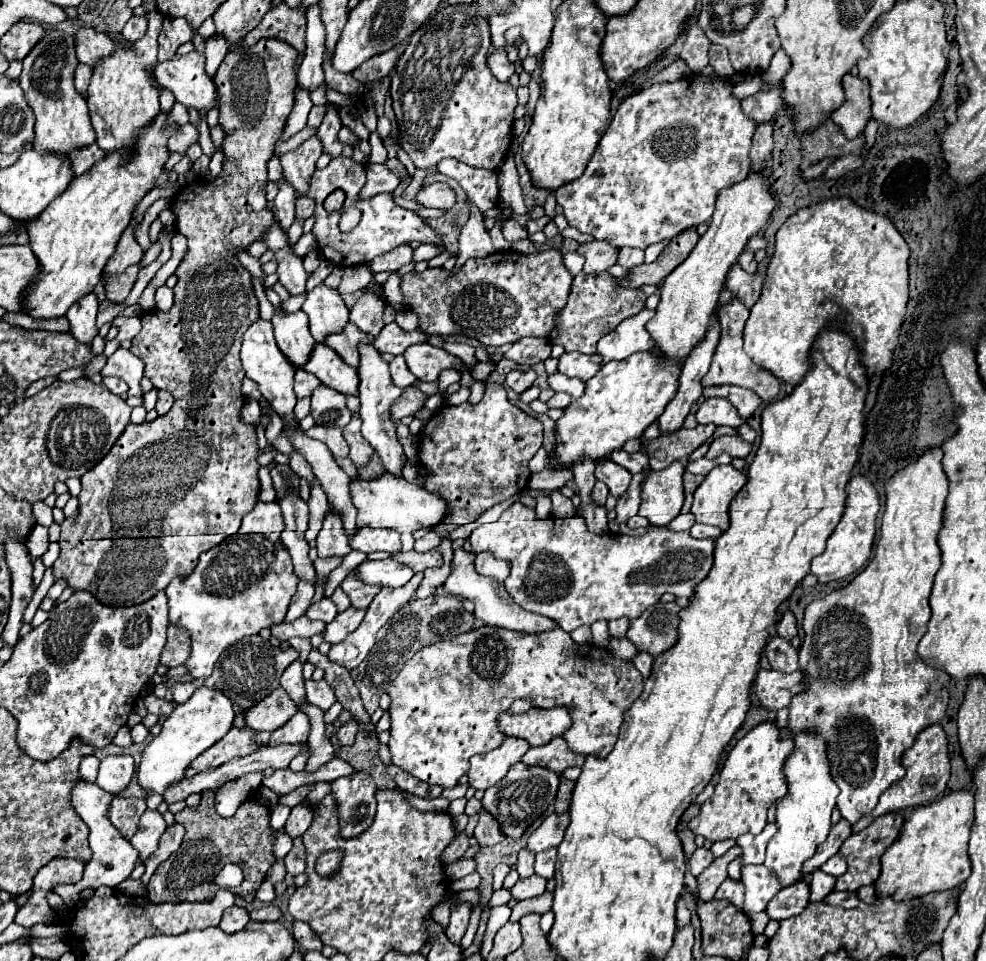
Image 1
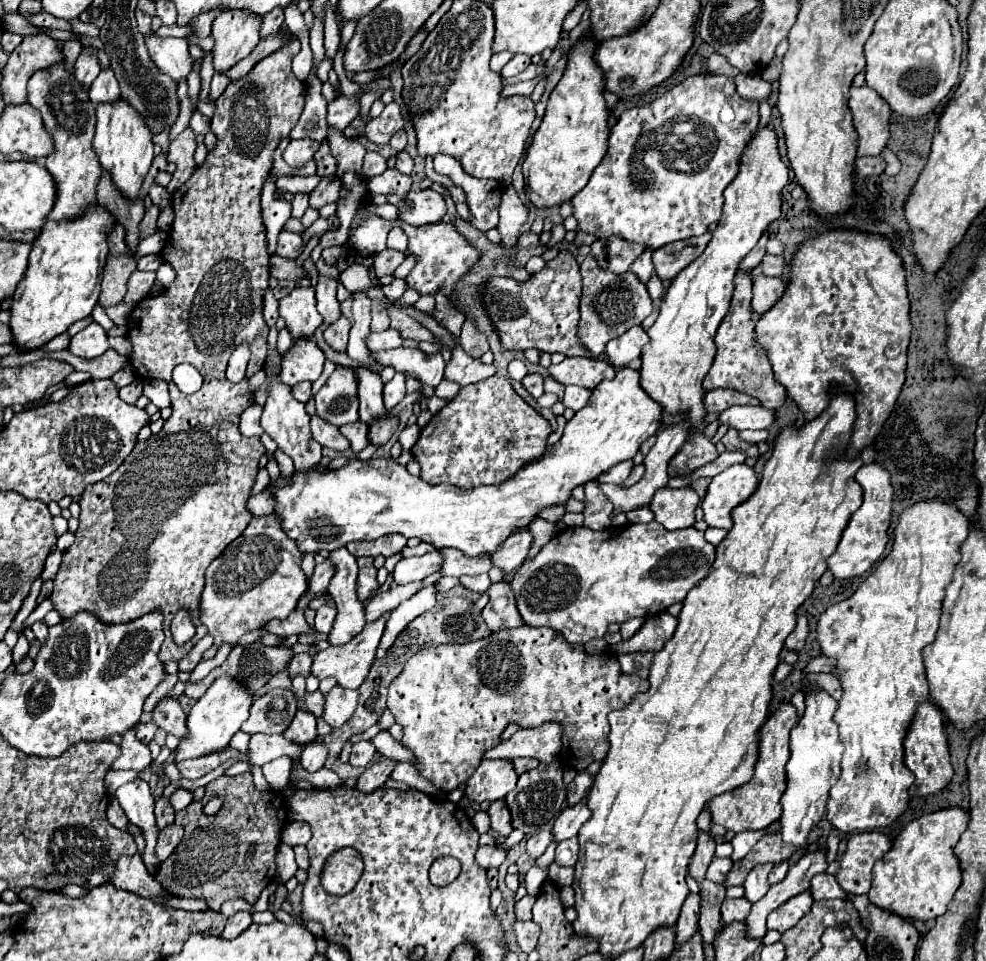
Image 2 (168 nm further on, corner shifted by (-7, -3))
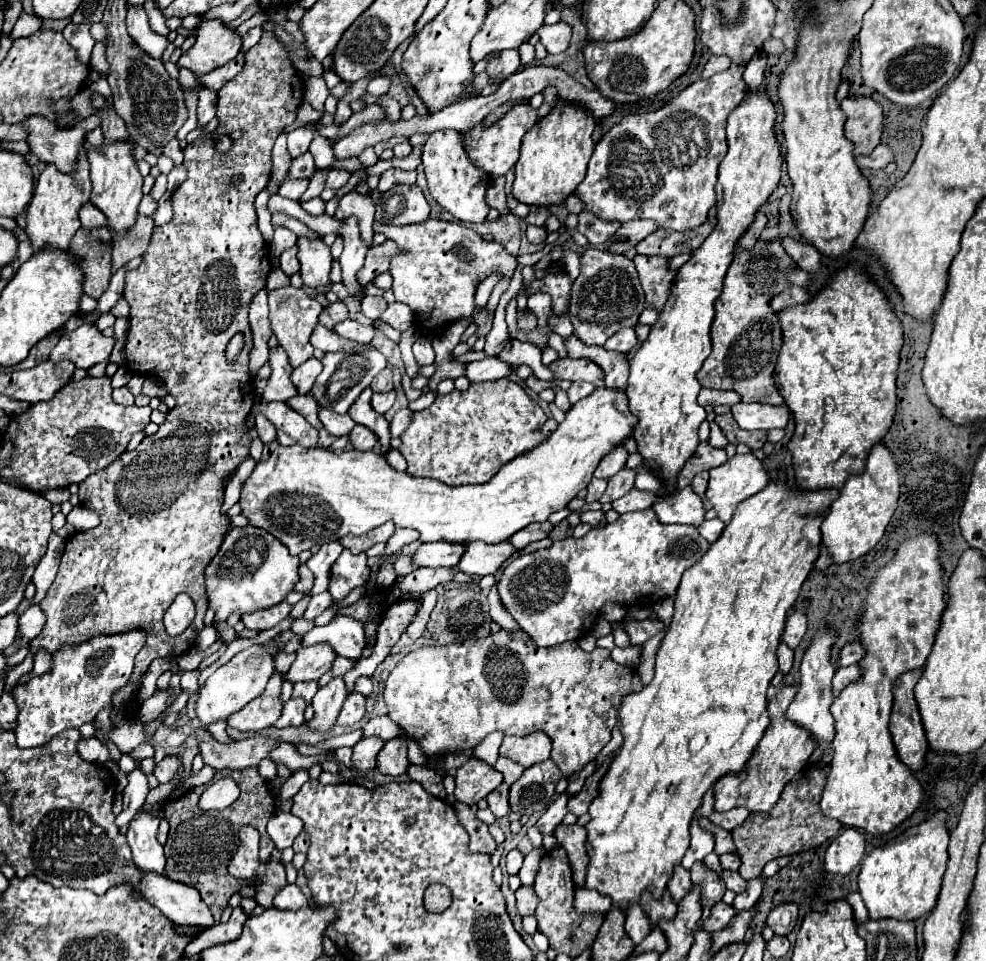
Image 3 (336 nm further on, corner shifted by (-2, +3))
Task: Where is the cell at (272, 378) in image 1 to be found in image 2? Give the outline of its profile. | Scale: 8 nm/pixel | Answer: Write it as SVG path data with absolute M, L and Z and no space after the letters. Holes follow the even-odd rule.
M280 371L270 381L268 401L264 405L264 413L262 413L260 425L278 443L278 447L288 457L292 457L296 471L310 471L322 459L322 453L320 453L322 447L320 447L320 443L316 443L316 439L312 439L310 415L306 413L306 405L304 403L296 403L296 399L292 399L292 387L286 385L286 383L280 383Z

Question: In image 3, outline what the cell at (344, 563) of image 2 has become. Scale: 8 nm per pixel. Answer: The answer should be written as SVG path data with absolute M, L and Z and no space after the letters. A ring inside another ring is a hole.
M335 615L329 625L313 627L313 631L303 635L301 645L307 647L315 643L329 643L337 655L357 661L365 647L365 631L363 625L359 625L359 621Z

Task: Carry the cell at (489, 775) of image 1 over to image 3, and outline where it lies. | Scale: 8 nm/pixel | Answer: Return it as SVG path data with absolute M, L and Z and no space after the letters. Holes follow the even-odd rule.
M467 759L455 775L455 799L465 805L477 805L493 789L499 787L503 775L479 759Z

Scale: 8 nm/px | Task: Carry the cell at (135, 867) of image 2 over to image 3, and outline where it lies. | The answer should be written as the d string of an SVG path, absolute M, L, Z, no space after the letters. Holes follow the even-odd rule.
M143 873L143 897L165 917L169 917L175 925L197 925L211 927L215 925L211 909L199 897L199 891L191 885L175 883L167 877L159 877L155 873Z

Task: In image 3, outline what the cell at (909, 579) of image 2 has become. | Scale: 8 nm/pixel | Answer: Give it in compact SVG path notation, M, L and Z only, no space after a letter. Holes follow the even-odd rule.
M927 535L903 541L893 561L879 569L857 627L861 643L867 649L867 655L859 663L863 677L845 687L831 705L837 735L833 739L835 755L821 797L821 811L845 827L863 829L869 835L885 835L921 805L921 783L899 761L889 733L891 687L901 673L925 665L943 609L939 543Z

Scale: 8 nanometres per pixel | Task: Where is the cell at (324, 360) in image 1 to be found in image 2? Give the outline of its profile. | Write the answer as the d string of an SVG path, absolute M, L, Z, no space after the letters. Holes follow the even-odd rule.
M348 367L350 371L356 371L358 379L358 401L360 401L360 421L370 421L378 415L384 415L384 403L382 403L382 381L380 375L366 371L364 367Z

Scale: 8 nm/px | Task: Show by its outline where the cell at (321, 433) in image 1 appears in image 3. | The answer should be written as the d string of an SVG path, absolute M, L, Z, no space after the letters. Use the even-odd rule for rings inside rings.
M295 395L295 397L291 397L291 401L287 401L287 405L291 409L295 409L297 413L301 413L313 427L321 429L321 421L317 417L319 405L317 405L317 401L311 395Z

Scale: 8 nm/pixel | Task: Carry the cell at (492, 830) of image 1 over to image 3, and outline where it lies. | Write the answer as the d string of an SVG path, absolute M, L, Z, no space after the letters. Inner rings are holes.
M501 783L495 791L487 795L487 801L489 801L489 809L495 813L497 819L507 815L509 813L509 785Z

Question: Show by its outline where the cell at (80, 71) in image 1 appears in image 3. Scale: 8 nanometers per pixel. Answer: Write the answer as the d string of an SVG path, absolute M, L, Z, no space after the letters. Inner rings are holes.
M69 23L65 29L63 29L63 37L69 41L71 47L77 49L79 53L79 59L83 63L89 63L89 57L91 57L91 49L95 45L95 39L91 37L89 33L89 23Z

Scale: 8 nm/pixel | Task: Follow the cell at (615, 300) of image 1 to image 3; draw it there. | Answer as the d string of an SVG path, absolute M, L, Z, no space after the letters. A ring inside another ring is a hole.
M595 247L585 249L581 255L581 273L573 283L569 303L569 317L575 327L575 337L585 345L603 347L605 341L619 329L635 327L643 309L645 297L635 263L625 255L601 251Z

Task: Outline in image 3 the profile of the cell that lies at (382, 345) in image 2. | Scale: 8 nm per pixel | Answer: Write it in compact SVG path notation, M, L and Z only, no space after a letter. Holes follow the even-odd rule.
M347 319L347 321L341 321L339 325L335 325L333 329L337 335L341 337L347 337L347 339L353 339L357 343L369 343L375 335L375 329L373 327L365 327L353 319Z

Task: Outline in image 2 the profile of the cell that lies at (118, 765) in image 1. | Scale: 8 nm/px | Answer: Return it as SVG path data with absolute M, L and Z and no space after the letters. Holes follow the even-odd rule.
M136 777L128 783L124 783L116 791L116 797L118 797L124 813L128 815L130 823L138 825L144 831L146 851L144 851L142 859L144 859L148 871L156 873L158 861L154 857L154 847L156 847L156 839L158 839L158 829L154 823L154 797L150 793L148 783L144 779Z

